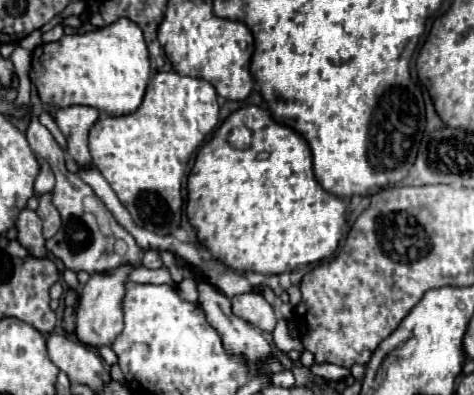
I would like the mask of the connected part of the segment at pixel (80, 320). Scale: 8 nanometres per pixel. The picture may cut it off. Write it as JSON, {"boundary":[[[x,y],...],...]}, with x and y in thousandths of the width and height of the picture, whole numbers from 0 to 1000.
{"boundary":[[[259,666],[238,686],[222,686],[222,691],[200,691],[192,696],[192,706],[184,711],[184,722],[171,732],[171,752],[167,752],[167,777],[162,777],[162,818],[158,818],[158,843],[167,853],[171,868],[179,873],[196,873],[217,878],[217,873],[234,873],[243,863],[243,853],[259,838],[259,752],[268,737],[268,716],[272,716],[272,696],[285,676],[276,666]]]}

